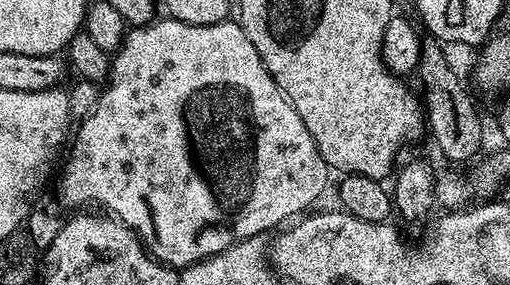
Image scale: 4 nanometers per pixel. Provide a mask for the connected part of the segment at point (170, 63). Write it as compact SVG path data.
M170 16L161 18L148 22L146 26L128 29L124 33L123 42L111 58L111 72L105 85L100 89L104 90L100 92L91 115L80 124L75 139L74 134L70 139L69 149L66 151L67 163L64 164L63 175L59 178L59 198L65 205L75 206L71 208L82 207L79 206L82 202L96 202L99 205L96 207L110 212L125 223L142 240L147 251L164 266L182 268L225 252L236 242L242 242L244 238L259 238L266 230L279 225L282 227L298 219L304 212L310 211L314 207L311 205L322 196L323 189L327 186L329 167L321 156L313 136L309 136L305 120L297 116L297 108L293 108L291 101L281 92L269 68L265 68L261 56L257 56L253 40L245 36L238 21L228 20L217 24L194 26Z

